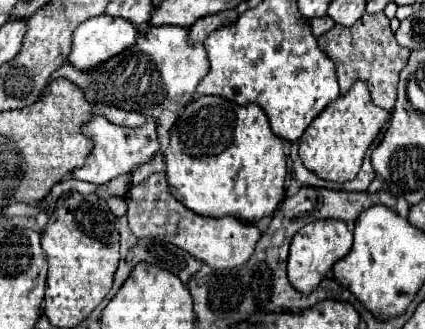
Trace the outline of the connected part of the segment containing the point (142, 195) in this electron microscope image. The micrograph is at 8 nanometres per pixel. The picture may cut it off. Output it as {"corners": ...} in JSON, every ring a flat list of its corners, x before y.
{"corners":[[158,172,152,174,146,182,138,186,130,186,126,204,128,204,128,222,130,230,136,236,150,234,160,240,168,240,170,244,186,250,192,254,196,260,202,260,214,270,226,270,226,268,236,268,244,264,252,252,256,242,260,240,260,232,254,224,244,224,232,216,226,218,206,218,200,214,194,214,186,206,182,206,170,192,166,174]]}

